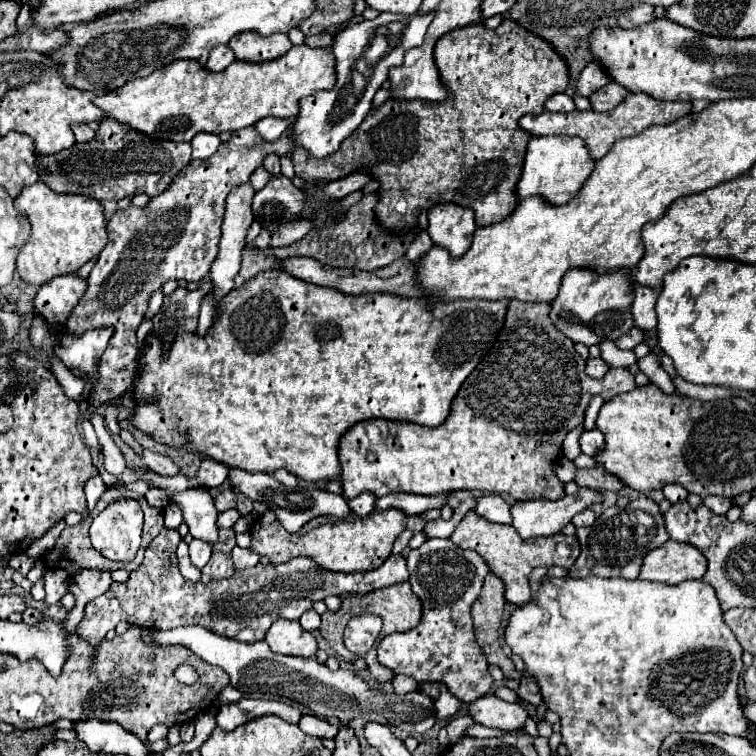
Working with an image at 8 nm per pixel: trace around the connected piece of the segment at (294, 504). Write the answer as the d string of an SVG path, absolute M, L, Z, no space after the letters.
M239 468L229 470L229 482L235 490L251 498L253 502L265 502L269 510L277 514L277 520L287 532L297 532L305 522L309 522L315 516L331 516L331 518L347 518L351 514L351 508L347 506L347 500L339 494L329 494L325 490L319 490L313 484L301 482L295 488L287 488L281 482L277 482L271 474L251 474Z

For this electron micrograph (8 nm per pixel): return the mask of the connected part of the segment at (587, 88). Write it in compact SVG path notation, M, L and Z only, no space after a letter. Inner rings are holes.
M591 62L583 68L583 72L579 74L579 80L575 84L575 92L579 96L589 96L593 94L595 90L599 90L601 86L605 86L609 80L609 76L603 72L603 68L599 68L599 64Z

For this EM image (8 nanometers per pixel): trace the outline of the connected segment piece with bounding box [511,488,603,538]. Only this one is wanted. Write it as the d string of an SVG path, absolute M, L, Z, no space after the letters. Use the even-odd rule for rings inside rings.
M579 488L573 496L563 496L561 500L529 500L517 502L511 508L513 528L521 538L551 536L559 534L563 526L571 522L577 512L603 502L603 494L597 490Z

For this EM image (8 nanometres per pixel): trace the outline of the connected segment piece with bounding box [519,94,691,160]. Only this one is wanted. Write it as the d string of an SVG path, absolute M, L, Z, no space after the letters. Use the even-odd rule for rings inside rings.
M629 94L617 108L613 108L611 112L543 112L537 116L521 116L519 118L519 126L529 132L531 136L579 136L587 148L589 148L589 156L593 160L603 158L609 148L613 146L615 140L625 138L625 136L635 136L641 134L645 128L653 126L653 124L669 124L675 122L683 116L691 114L691 102L659 102L647 94Z

